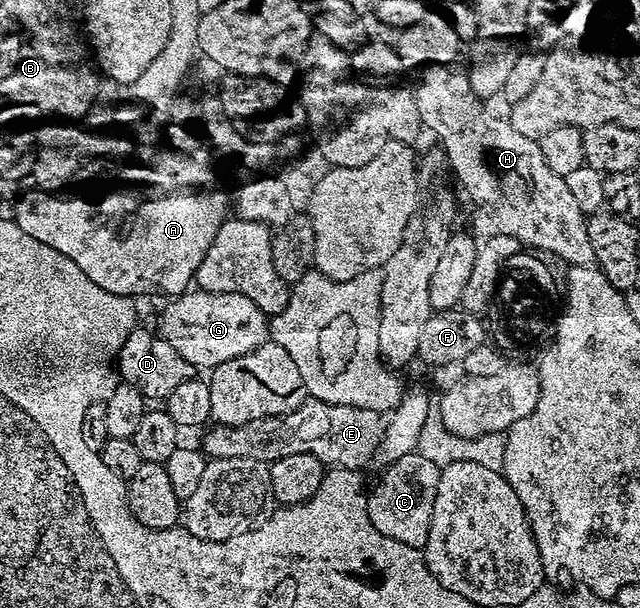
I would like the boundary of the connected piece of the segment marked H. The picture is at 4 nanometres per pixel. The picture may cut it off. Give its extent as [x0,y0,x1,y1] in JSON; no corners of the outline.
[412,66,594,267]

